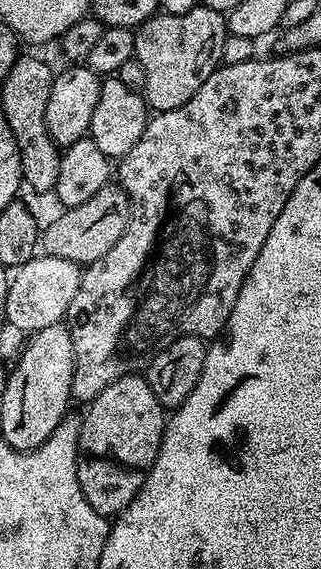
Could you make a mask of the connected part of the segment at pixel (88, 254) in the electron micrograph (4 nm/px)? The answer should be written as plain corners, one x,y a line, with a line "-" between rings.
111,181
104,189
100,189
100,193
88,197
84,205
65,208
63,215
41,232
41,250
52,257
60,257
79,265
101,263
108,249
120,241
129,216
130,199
126,196
126,190

